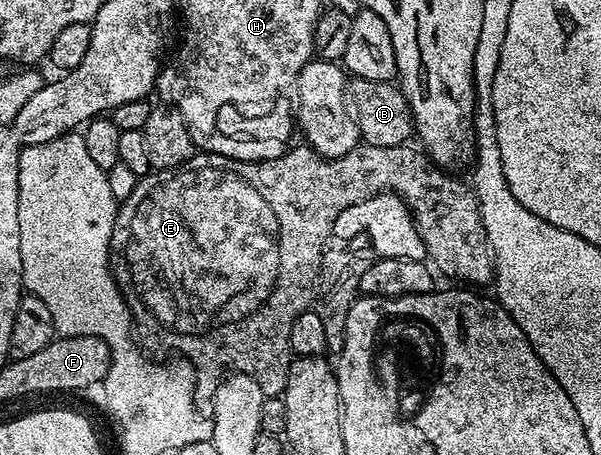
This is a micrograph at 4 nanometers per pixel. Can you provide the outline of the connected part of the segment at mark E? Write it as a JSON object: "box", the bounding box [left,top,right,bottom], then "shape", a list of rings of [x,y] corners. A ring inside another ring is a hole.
{"box":[110,144,494,420],"shape":[[[299,144],[298,147],[287,149],[285,154],[279,156],[279,158],[273,158],[267,162],[241,162],[235,158],[225,158],[219,154],[208,154],[205,152],[195,153],[193,158],[189,158],[186,165],[178,167],[177,170],[167,173],[165,176],[159,177],[157,173],[151,172],[144,178],[140,178],[136,184],[136,188],[132,188],[132,196],[128,196],[128,200],[124,200],[120,203],[118,208],[118,215],[114,221],[114,227],[112,228],[112,240],[110,241],[110,270],[114,274],[116,284],[120,288],[120,292],[126,297],[126,307],[130,310],[131,319],[136,320],[136,334],[143,343],[147,342],[150,346],[163,346],[166,350],[175,350],[178,356],[181,356],[185,361],[189,362],[196,371],[196,377],[194,380],[194,411],[197,412],[199,418],[205,420],[213,419],[214,416],[214,393],[218,390],[218,384],[220,379],[223,377],[224,372],[229,371],[233,368],[235,371],[252,376],[252,380],[256,380],[256,384],[260,384],[260,388],[264,391],[267,398],[276,398],[286,391],[286,385],[288,384],[288,368],[292,361],[292,355],[290,352],[290,337],[292,336],[292,324],[296,320],[296,316],[300,316],[305,310],[311,309],[312,303],[316,297],[316,283],[322,273],[322,260],[324,255],[327,253],[326,241],[331,241],[334,233],[334,225],[336,224],[336,216],[340,216],[340,212],[344,212],[344,208],[352,208],[352,204],[360,204],[360,200],[368,200],[372,196],[383,192],[393,192],[401,196],[406,201],[406,205],[410,207],[410,213],[414,215],[418,223],[418,231],[420,232],[420,240],[424,240],[426,245],[426,258],[432,263],[433,269],[437,271],[439,275],[447,274],[450,278],[455,278],[455,283],[458,284],[469,284],[474,288],[482,288],[478,286],[489,287],[493,283],[494,277],[494,256],[490,252],[490,245],[486,239],[486,233],[484,232],[484,224],[482,223],[482,217],[478,211],[478,197],[474,195],[473,189],[469,185],[466,186],[458,178],[449,178],[447,171],[442,169],[440,166],[431,162],[429,157],[421,149],[415,148],[413,145],[403,144],[400,146],[367,146],[360,144],[352,152],[348,152],[348,156],[340,156],[339,158],[321,158],[316,151],[311,150],[309,146],[305,144]]]}

